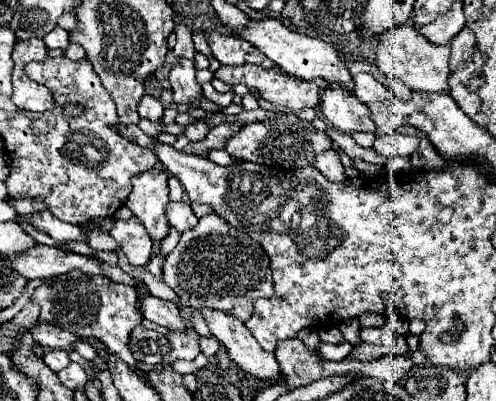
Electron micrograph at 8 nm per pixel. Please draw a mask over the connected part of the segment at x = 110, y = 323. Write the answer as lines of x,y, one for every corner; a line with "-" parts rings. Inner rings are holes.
71,270
63,276
45,280
41,286
35,288
31,300
35,300
41,308
37,324
47,322
47,324
59,326
67,332
73,332
77,336
95,336
95,338
103,340
103,344
111,352
115,352
121,360
127,360
127,364
147,384
145,373
137,370
136,360
131,358
131,352
127,348
131,328
135,328
143,320
143,314
139,312
139,296
133,286
113,284
105,276
87,276
85,272

